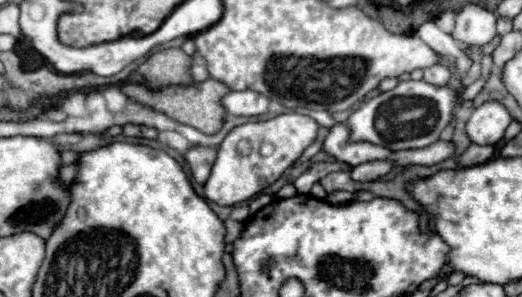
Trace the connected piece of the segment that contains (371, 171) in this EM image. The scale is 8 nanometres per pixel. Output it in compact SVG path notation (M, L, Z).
M375 160L375 162L367 162L367 164L355 166L351 170L351 178L355 182L371 182L371 180L377 180L379 176L387 174L391 168L393 168L391 162L379 162L379 160Z

